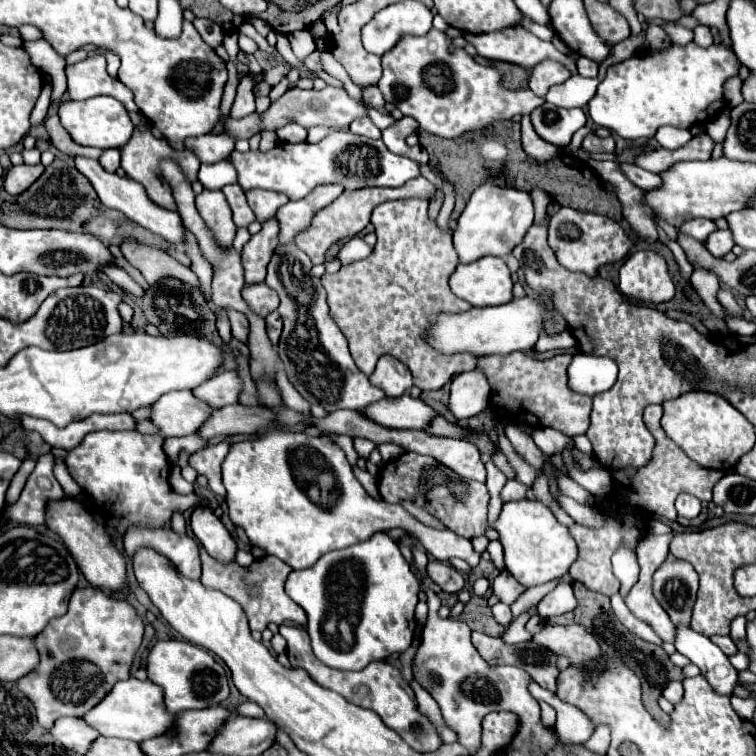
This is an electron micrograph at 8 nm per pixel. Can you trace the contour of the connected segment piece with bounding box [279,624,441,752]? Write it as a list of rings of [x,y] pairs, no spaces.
[[[281,624],[279,632],[287,640],[287,658],[293,668],[303,668],[319,686],[339,692],[341,696],[345,696],[347,702],[377,712],[381,716],[383,724],[389,726],[391,730],[395,730],[399,736],[403,736],[403,740],[417,752],[435,752],[441,746],[441,738],[437,736],[433,724],[417,710],[415,694],[395,666],[391,666],[387,662],[371,662],[363,670],[357,670],[357,672],[335,670],[315,658],[311,644],[309,644],[309,634],[305,628],[293,626],[293,624]]]

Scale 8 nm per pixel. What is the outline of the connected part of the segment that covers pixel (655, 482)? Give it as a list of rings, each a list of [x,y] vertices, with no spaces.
[[[651,404],[651,406],[645,408],[643,420],[645,420],[649,432],[655,436],[657,444],[655,444],[651,462],[647,466],[643,466],[643,468],[637,470],[635,480],[633,480],[633,492],[629,492],[625,496],[627,496],[627,502],[633,508],[639,508],[639,510],[645,510],[645,512],[655,512],[659,516],[665,516],[669,520],[675,520],[673,502],[675,502],[677,494],[689,492],[689,494],[697,496],[699,500],[707,500],[709,502],[711,500],[711,490],[713,490],[715,482],[723,476],[723,472],[703,468],[697,462],[693,462],[691,458],[687,458],[685,452],[663,432],[663,428],[659,424],[661,416],[663,416],[663,406],[661,404]]]

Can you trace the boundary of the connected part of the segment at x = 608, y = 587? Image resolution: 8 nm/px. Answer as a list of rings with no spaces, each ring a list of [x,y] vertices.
[[[607,504],[607,508],[609,508],[609,514],[611,514],[613,518],[609,518],[609,522],[607,522],[603,528],[593,530],[593,528],[587,528],[587,526],[581,526],[581,524],[575,524],[575,526],[569,528],[569,532],[573,532],[573,538],[575,538],[577,546],[579,546],[579,558],[577,558],[577,562],[571,566],[569,574],[571,574],[577,582],[585,584],[589,590],[595,590],[595,592],[601,592],[601,594],[605,594],[605,596],[611,596],[611,594],[617,594],[620,590],[619,580],[617,580],[617,578],[613,576],[613,572],[611,572],[611,556],[613,556],[613,552],[615,552],[621,544],[627,544],[627,546],[635,548],[637,542],[639,542],[639,538],[641,538],[643,532],[645,532],[645,522],[643,522],[639,516],[615,512],[615,510],[611,508],[611,504]]]

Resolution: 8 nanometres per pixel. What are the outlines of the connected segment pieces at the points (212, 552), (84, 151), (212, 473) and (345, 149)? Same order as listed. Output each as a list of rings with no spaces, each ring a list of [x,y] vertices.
[[[197,508],[191,514],[191,528],[211,558],[225,564],[235,562],[237,540],[209,508]]]
[[[58,115],[47,118],[44,120],[43,125],[48,131],[51,143],[63,153],[72,157],[85,156],[93,159],[98,159],[101,156],[102,149],[75,144],[61,126]]]
[[[219,442],[215,446],[207,446],[189,458],[189,466],[193,466],[199,474],[207,476],[209,488],[213,494],[219,498],[225,498],[225,488],[221,482],[221,462],[225,460],[231,444],[229,442]]]
[[[331,130],[329,136],[323,138],[319,144],[307,144],[307,142],[289,144],[289,142],[281,142],[269,152],[245,152],[245,154],[233,150],[229,154],[229,160],[237,170],[237,182],[239,182],[239,186],[243,190],[251,190],[251,188],[275,190],[275,192],[287,194],[289,200],[299,200],[305,194],[309,194],[315,186],[329,184],[329,182],[343,184],[345,190],[357,190],[357,188],[365,188],[365,186],[393,186],[393,188],[397,188],[397,186],[403,186],[407,180],[413,180],[413,178],[421,176],[419,162],[389,152],[387,146],[383,144],[383,140],[357,136],[357,134],[353,134],[349,130]]]

